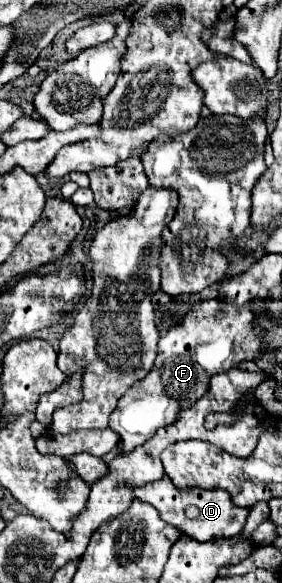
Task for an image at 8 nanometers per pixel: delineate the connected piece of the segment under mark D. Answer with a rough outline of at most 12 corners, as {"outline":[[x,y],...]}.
{"outline":[[135,489],[195,541],[237,537],[249,509],[225,489]]}

